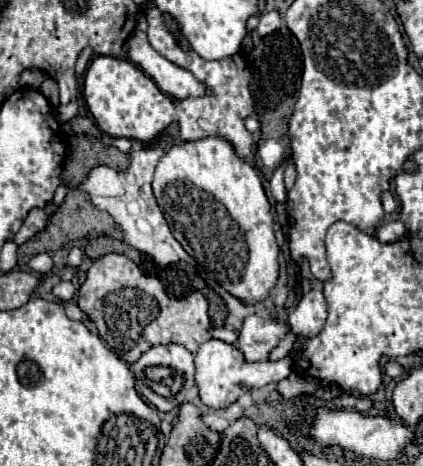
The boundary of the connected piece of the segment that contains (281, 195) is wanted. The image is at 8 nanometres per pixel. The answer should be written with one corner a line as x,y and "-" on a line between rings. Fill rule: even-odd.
282,162
282,164
276,168
276,172
274,172
272,180
270,180
270,190
272,190
272,196
274,196
274,200
276,200
276,202
286,202
286,188
284,188
284,164
286,164
286,162

